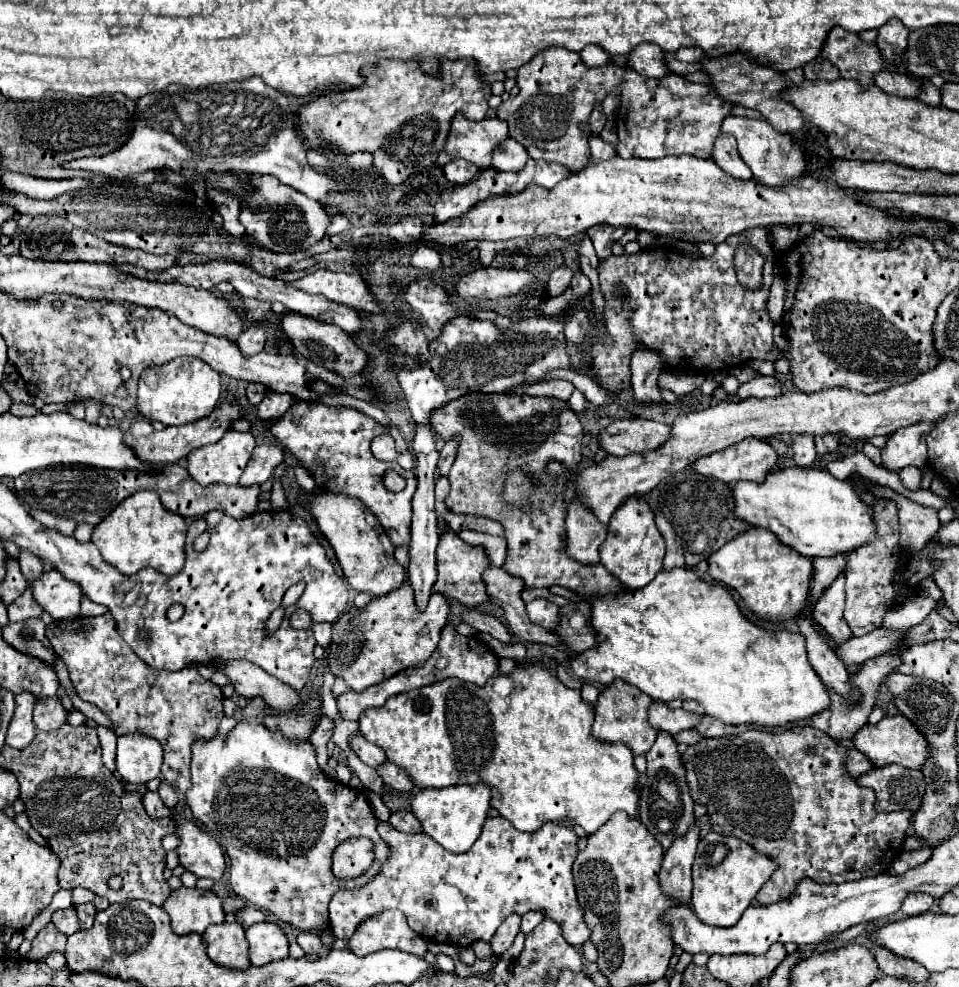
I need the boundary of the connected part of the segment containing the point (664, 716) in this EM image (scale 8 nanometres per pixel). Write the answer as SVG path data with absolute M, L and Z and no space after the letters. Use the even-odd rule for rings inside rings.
M653 702L649 708L649 722L669 734L677 734L681 730L695 728L699 724L699 718L701 718L701 714L697 714L697 712L687 712L683 708L671 710L663 702Z

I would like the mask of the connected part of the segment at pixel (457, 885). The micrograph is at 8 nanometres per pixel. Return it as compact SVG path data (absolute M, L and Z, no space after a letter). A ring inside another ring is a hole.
M503 816L487 818L479 840L471 846L471 850L463 854L443 850L423 832L419 834L397 832L385 822L379 822L377 830L381 834L381 840L389 844L391 858L383 864L381 872L363 888L335 892L329 904L331 930L335 938L349 940L357 930L357 926L367 916L379 914L383 910L401 910L413 932L417 932L423 938L429 936L429 940L439 940L455 946L471 946L475 940L489 942L507 916L511 914L521 916L529 910L539 910L547 918L553 918L561 926L565 940L571 942L573 946L583 946L583 942L591 938L591 930L587 930L587 924L583 924L583 910L579 910L579 902L575 902L575 884L571 866L577 856L577 834L573 830L549 822L541 830L527 834L515 830Z

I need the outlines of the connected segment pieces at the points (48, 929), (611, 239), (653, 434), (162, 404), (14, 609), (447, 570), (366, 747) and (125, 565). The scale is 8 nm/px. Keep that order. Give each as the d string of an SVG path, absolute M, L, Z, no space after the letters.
M49 922L33 938L33 946L31 946L27 958L29 960L41 960L49 952L63 952L65 950L65 942L67 942L67 936L65 934L59 934L59 930L55 930L55 924Z
M603 224L603 226L595 226L595 232L587 232L587 236L593 240L593 246L595 246L595 252L597 252L599 260L611 256L611 246L625 234L621 230L623 228L619 228L619 226Z
M633 418L613 422L601 432L599 444L607 454L629 456L657 450L663 442L667 442L667 438L671 438L671 426L655 420Z
M185 358L183 362L169 362L165 370L159 370L159 384L155 388L149 388L143 380L139 380L139 392L137 392L137 414L143 420L161 422L165 426L171 424L187 424L193 420L199 420L203 416L209 416L215 406L219 404L221 396L221 376L203 360Z
M27 588L27 592L23 596L19 596L13 604L9 604L7 610L9 610L11 622L23 622L27 618L41 618L41 614L43 614L43 608L35 602L31 588Z
M445 532L439 540L439 546L437 546L437 572L439 572L439 576L437 576L433 590L447 596L447 598L455 598L457 602L461 602L465 606L483 604L489 600L487 584L483 582L483 570L487 570L489 566L491 566L491 560L489 560L483 546L469 546L455 532Z
M363 736L353 738L351 750L361 758L361 762L365 762L365 764L371 766L371 768L383 766L383 762L387 762L387 756L383 754L383 750L379 750L379 746L367 742Z
M139 492L125 498L115 512L111 512L99 526L95 526L91 542L99 548L101 556L119 572L131 576L141 568L155 568L167 576L177 574L185 562L185 534L187 522L171 510L163 510L155 492Z

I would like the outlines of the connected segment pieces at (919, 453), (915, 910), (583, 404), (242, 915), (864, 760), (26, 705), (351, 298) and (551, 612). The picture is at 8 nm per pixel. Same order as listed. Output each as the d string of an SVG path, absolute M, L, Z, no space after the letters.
M919 422L907 428L899 428L889 436L885 448L881 450L885 470L901 470L905 466L927 468L927 446L925 436L933 428L933 422Z
M909 894L909 896L903 900L901 910L903 910L907 916L915 916L915 914L929 912L931 906L933 906L933 898L931 898L929 894Z
M573 390L573 394L571 394L571 398L569 398L569 406L573 408L573 412L575 414L581 414L585 408L587 408L587 400L585 400L585 396L579 392L579 390Z
M245 906L243 910L235 912L235 916L237 916L237 922L239 922L241 926L245 926L245 928L249 928L251 924L261 922L261 920L265 920L265 918L267 918L261 910L255 910L255 908L251 908L251 906Z
M855 748L849 750L845 766L853 778L859 778L861 774L867 774L871 768L875 768L875 766L871 766L871 760L861 750L855 750Z
M29 692L15 696L15 714L11 718L5 744L13 748L25 748L33 740L35 736L35 724L31 720L33 704L35 704L35 696L31 696Z
M317 270L293 282L297 288L307 290L309 294L325 294L329 300L351 306L353 310L361 310L367 314L383 314L373 296L369 294L363 278L359 274L343 274L331 270Z
M533 600L527 604L527 614L533 624L543 626L547 630L555 630L559 626L559 608L549 600Z

